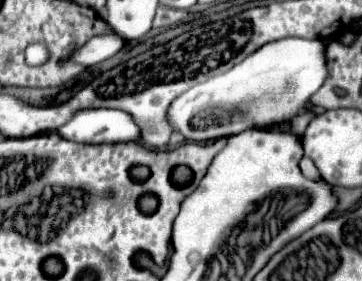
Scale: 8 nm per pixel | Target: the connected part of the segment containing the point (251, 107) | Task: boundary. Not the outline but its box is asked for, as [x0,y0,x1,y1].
[166,37,326,141]

